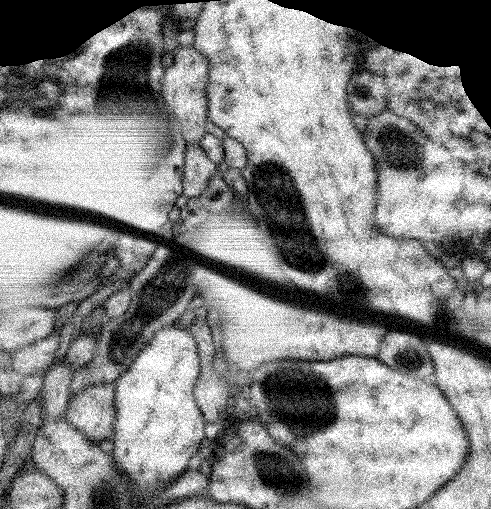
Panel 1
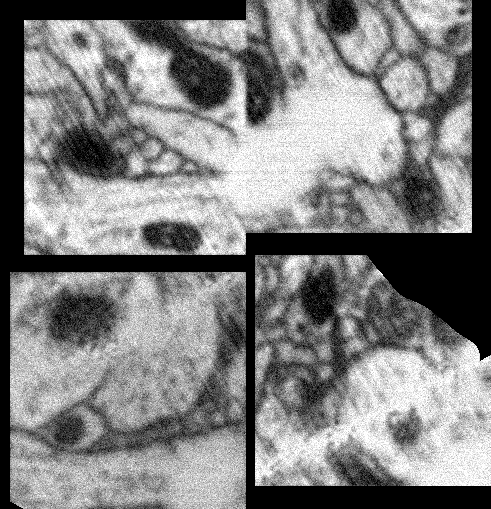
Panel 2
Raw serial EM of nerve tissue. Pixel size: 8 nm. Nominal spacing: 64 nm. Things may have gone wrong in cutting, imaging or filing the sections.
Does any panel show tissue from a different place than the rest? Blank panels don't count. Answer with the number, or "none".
none

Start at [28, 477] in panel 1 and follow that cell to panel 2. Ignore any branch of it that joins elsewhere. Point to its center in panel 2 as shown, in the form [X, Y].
[359, 31]

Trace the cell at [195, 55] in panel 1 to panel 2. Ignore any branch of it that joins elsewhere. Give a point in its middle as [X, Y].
[205, 143]

